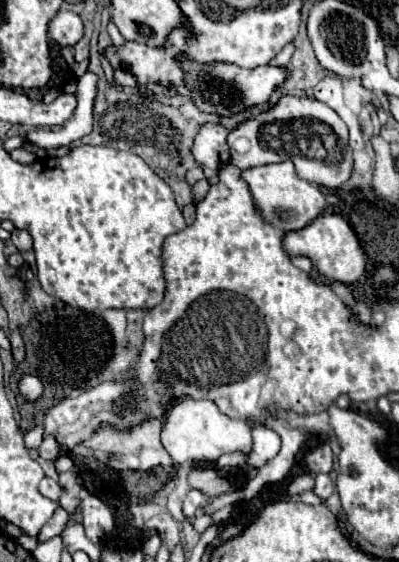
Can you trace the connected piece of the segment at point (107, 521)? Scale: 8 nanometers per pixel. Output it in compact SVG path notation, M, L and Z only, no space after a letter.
M87 496L81 502L83 508L83 528L91 542L101 542L101 538L113 530L115 520L109 506L97 496Z

